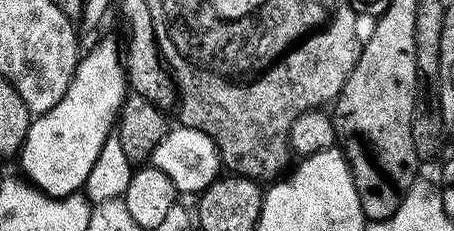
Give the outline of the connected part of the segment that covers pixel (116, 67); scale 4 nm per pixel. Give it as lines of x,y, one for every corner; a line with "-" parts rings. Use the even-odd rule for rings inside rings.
107,39
104,43
97,44
88,55
86,52
80,58
65,97
61,97
61,101
57,101
57,105
53,105
53,109
49,109
44,115
35,115
32,118
31,128
17,156
17,162
23,166
24,173
22,174
39,190
55,199
76,194
89,177
89,171
93,169
94,162
97,161
106,139
113,133
119,110
123,108
123,100
128,94
127,72
124,60
121,58
120,48
118,51
114,41

